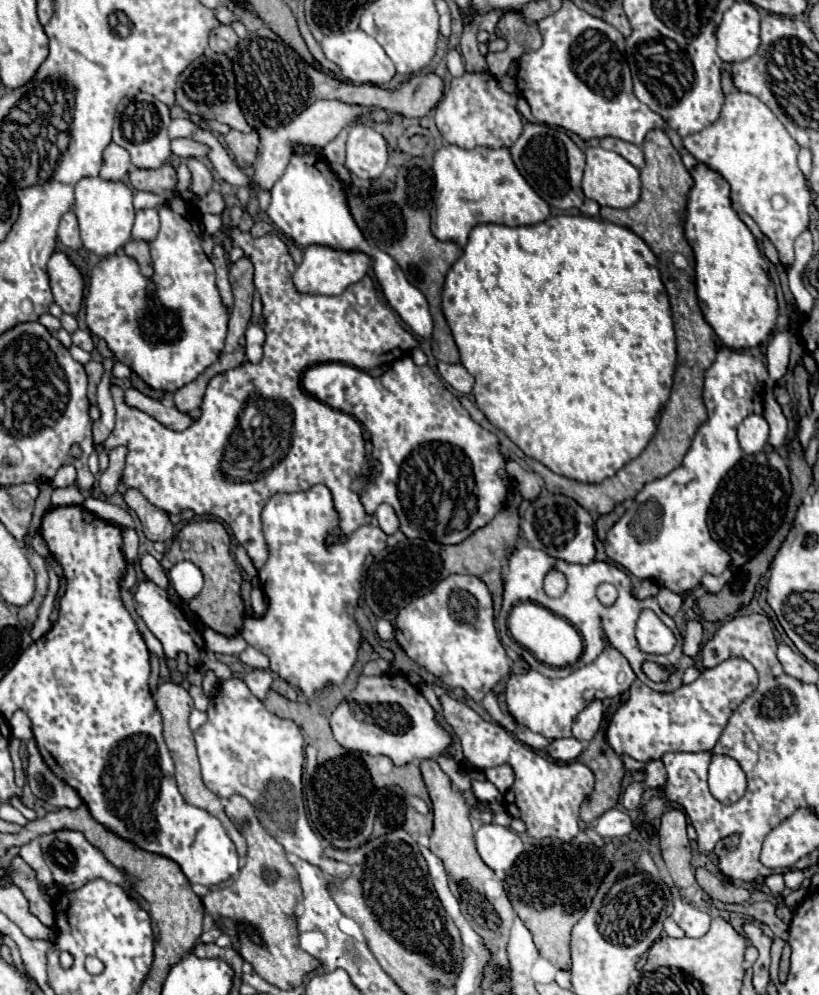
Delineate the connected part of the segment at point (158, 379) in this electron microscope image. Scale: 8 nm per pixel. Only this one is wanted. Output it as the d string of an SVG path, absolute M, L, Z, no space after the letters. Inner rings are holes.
M180 163L176 173L178 183L174 187L174 199L158 209L160 233L150 243L154 275L144 279L138 263L119 251L104 257L92 269L84 303L90 333L104 339L116 359L138 373L152 389L162 391L184 387L216 363L224 347L228 323L214 285L214 265L200 247L200 211L180 197L180 193L192 185L190 169ZM122 291L128 291L128 297L124 297ZM204 297L216 297L214 305L206 305Z

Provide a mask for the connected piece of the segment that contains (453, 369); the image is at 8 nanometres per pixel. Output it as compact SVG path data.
M440 361L440 363L438 363L438 371L440 371L442 379L444 379L448 385L452 385L458 393L470 395L472 385L474 385L474 377L472 377L460 363L448 365L448 363L442 363L442 361Z

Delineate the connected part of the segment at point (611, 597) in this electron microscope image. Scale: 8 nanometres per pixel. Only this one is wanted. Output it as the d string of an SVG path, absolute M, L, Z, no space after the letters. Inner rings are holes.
M602 583L602 585L598 587L598 599L600 599L602 605L614 605L616 599L618 599L616 587L610 585L610 583Z

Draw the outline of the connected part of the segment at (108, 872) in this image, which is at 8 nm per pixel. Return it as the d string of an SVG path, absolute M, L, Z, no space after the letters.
M56 831L56 833L48 833L48 835L42 835L40 839L40 847L42 847L42 855L44 855L44 861L52 873L52 877L62 883L64 887L68 889L76 889L80 885L84 885L86 881L90 879L104 879L104 881L110 881L110 883L118 883L122 887L130 887L124 879L124 873L120 869L116 869L114 865L110 865L104 855L92 847L82 833L78 831Z

